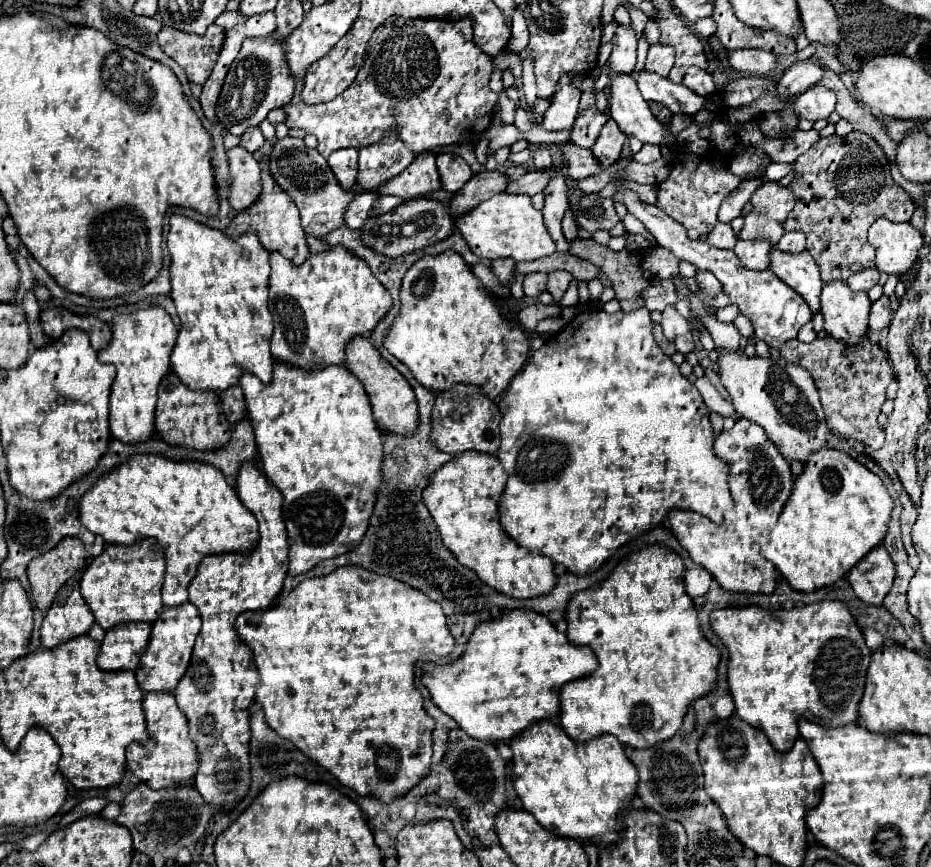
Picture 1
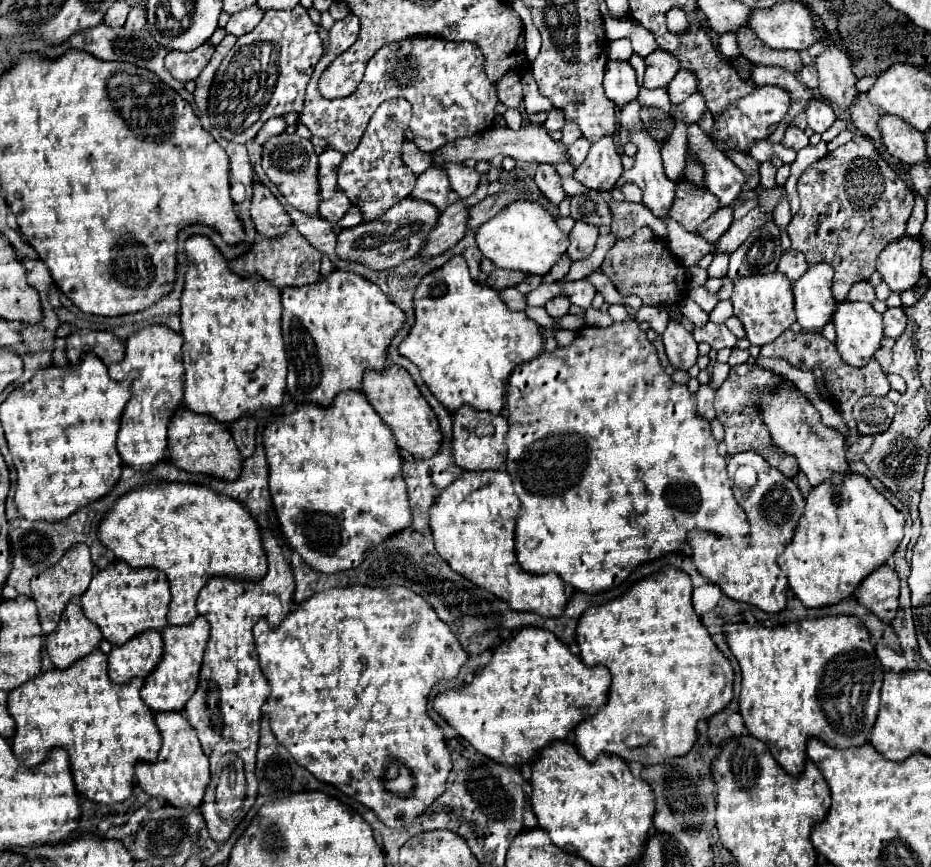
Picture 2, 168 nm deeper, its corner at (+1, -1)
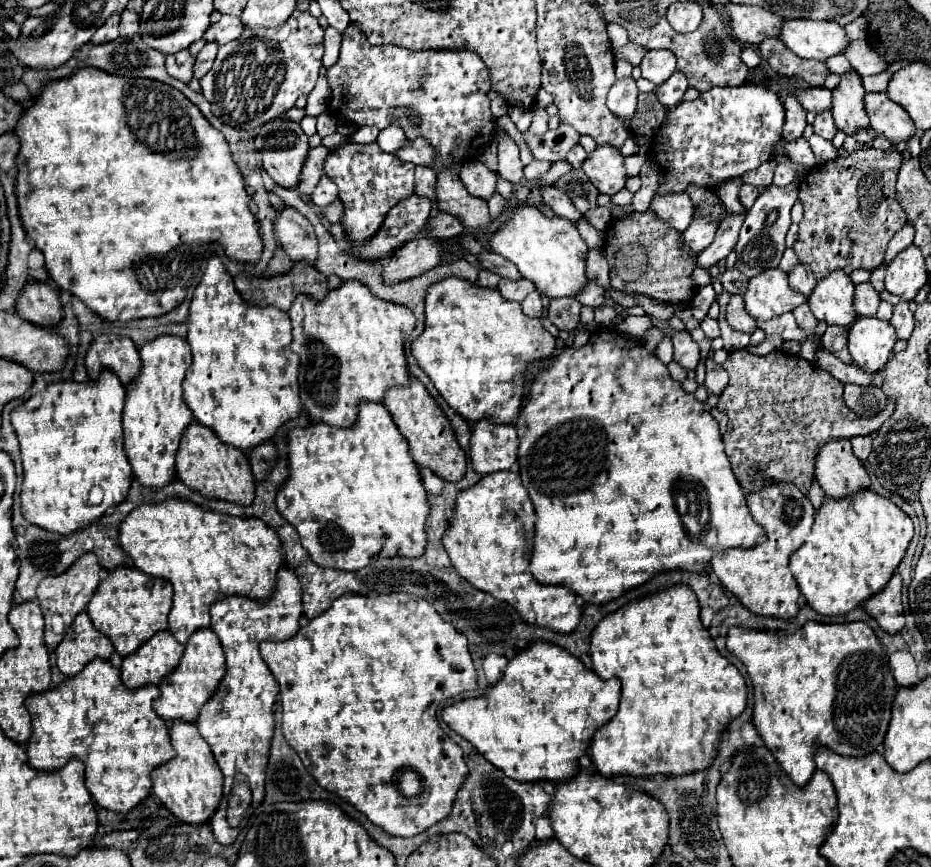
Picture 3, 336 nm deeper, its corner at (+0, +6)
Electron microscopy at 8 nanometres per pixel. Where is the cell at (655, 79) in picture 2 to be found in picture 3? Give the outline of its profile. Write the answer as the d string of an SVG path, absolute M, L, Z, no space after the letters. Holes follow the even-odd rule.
M648 51L640 63L642 77L654 85L662 85L676 71L676 57L670 51Z

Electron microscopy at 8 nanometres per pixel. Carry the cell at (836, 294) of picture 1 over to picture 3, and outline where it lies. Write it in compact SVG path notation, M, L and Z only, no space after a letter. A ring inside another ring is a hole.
M858 315L856 323L852 323L848 329L848 349L852 363L864 371L880 371L892 357L894 343L894 327L876 315Z

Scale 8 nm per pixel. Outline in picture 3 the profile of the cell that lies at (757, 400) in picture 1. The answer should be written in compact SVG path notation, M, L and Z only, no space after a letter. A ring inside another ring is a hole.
M830 439L820 445L814 459L816 481L828 497L842 499L858 489L870 487L868 473L852 453L848 439Z

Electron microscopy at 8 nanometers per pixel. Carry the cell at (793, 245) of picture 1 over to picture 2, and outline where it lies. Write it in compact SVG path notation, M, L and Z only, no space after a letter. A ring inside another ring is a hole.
M797 250L785 252L785 254L781 256L781 260L779 260L779 266L777 266L777 270L779 270L781 274L785 274L791 282L799 280L799 278L807 272L807 268L809 268L809 264L805 262L803 254L799 254Z

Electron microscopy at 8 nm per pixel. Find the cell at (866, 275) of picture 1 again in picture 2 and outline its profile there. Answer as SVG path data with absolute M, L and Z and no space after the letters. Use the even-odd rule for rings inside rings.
M859 282L849 290L847 300L849 302L869 302L871 304L871 302L875 302L875 290L869 282Z

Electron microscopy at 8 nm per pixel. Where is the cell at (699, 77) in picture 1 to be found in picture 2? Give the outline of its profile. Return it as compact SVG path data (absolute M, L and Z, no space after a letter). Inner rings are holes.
M679 70L673 82L667 86L667 92L673 104L681 104L685 98L689 98L695 92L695 76L687 74L687 70Z

